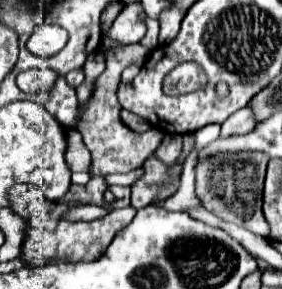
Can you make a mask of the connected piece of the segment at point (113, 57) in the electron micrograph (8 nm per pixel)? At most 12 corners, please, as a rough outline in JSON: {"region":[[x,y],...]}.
{"region":[[143,45],[107,51],[107,69],[77,131],[91,175],[141,167],[163,131],[135,133],[117,101],[121,71],[143,65]]}

